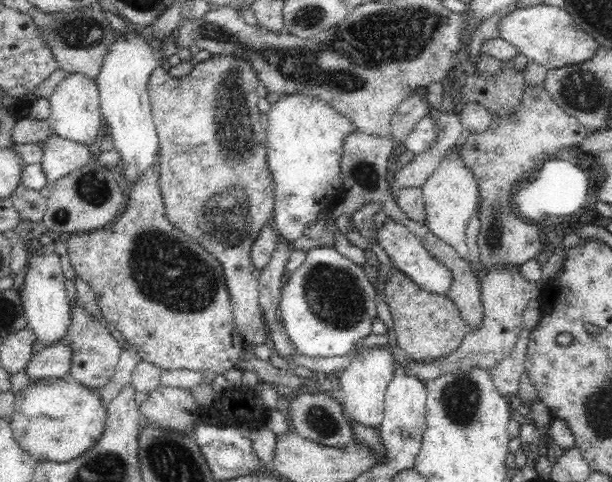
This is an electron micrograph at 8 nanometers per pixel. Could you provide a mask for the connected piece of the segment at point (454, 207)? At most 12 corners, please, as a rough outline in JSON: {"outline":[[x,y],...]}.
{"outline":[[449,152],[420,188],[423,224],[465,259],[479,186]]}

